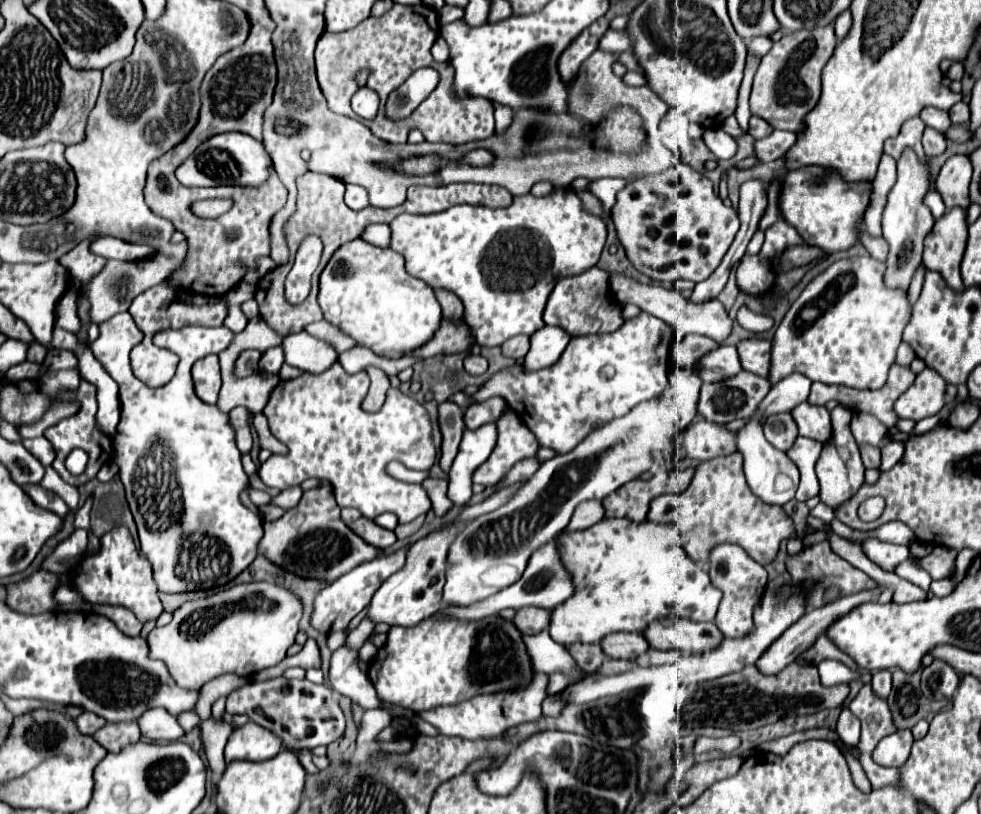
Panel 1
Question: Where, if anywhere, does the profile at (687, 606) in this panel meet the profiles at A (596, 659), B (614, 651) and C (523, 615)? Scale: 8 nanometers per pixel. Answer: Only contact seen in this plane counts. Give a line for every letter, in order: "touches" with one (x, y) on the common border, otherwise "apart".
A: touches (581, 642)
B: touches (619, 632)
C: touches (549, 620)

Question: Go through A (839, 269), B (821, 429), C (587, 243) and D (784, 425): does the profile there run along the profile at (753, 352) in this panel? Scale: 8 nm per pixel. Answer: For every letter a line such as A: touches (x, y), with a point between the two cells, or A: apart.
A: touches (769, 359)
B: apart
C: apart
D: apart

